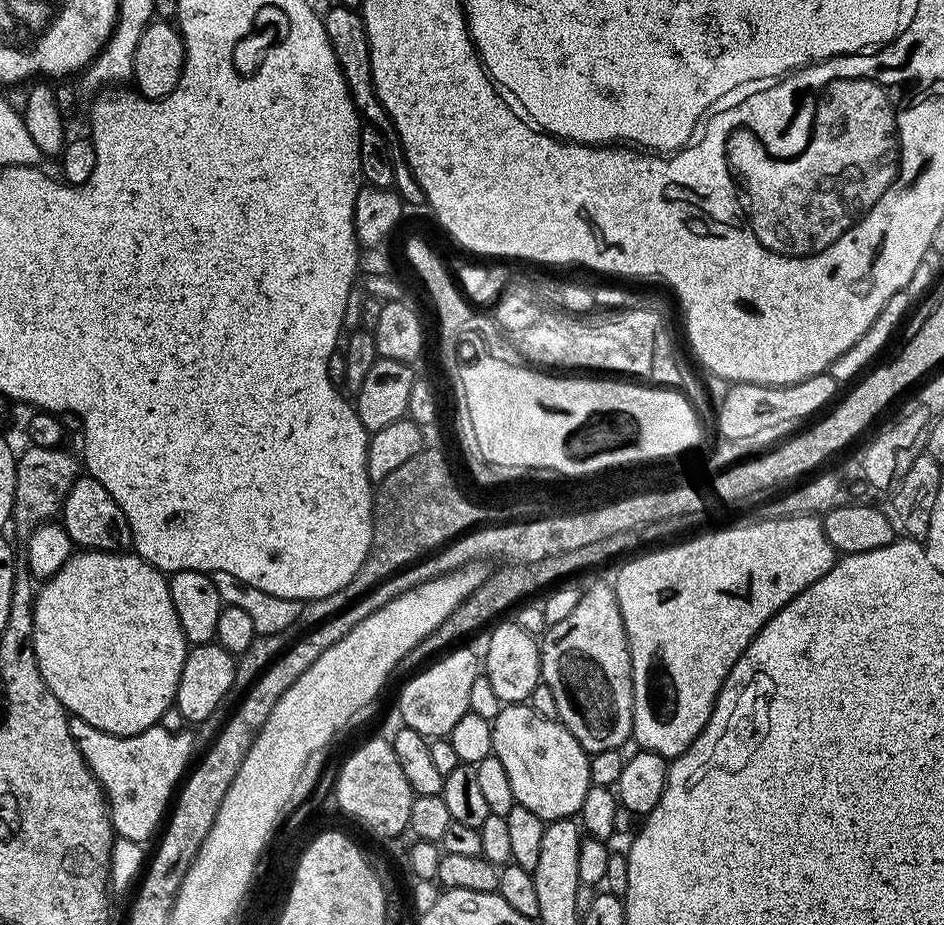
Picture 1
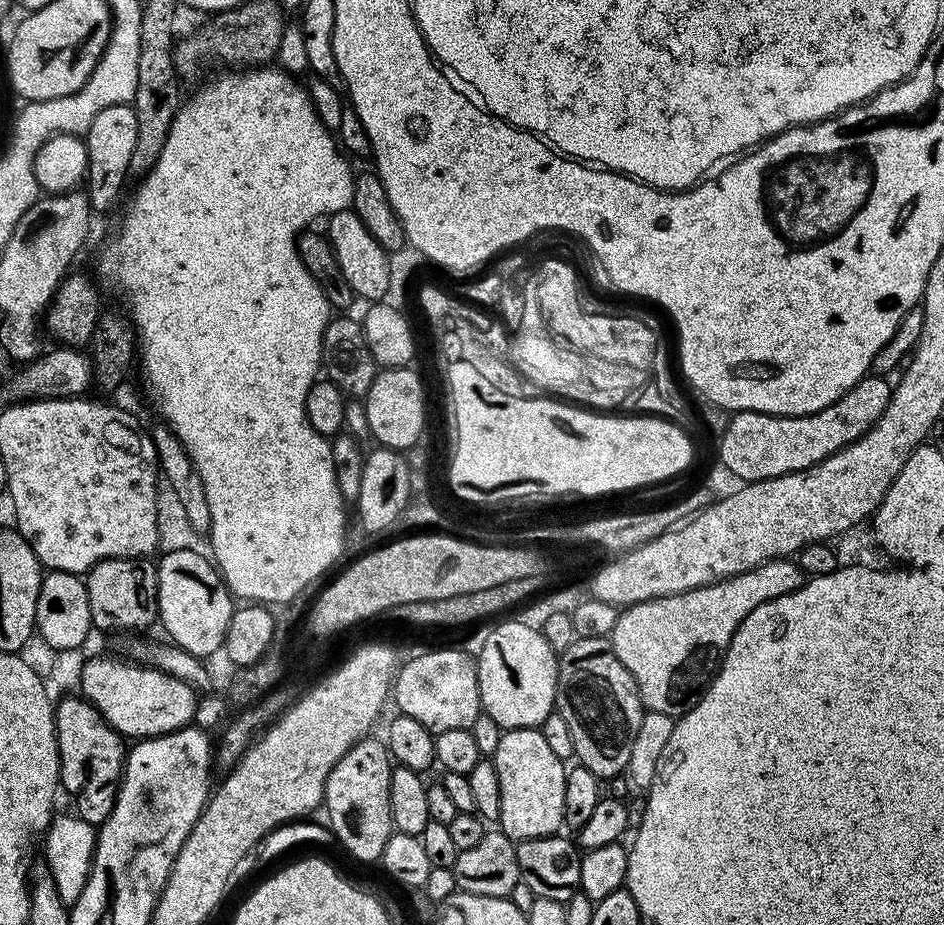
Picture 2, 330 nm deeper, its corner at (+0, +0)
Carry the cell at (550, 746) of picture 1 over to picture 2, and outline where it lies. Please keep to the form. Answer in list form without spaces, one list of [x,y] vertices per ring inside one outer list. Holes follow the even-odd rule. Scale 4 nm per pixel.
[[[534,728],[505,731],[494,757],[498,770],[498,786],[502,786],[502,810],[499,831],[514,842],[554,836],[564,824],[566,806],[566,764],[553,754],[546,738]]]

